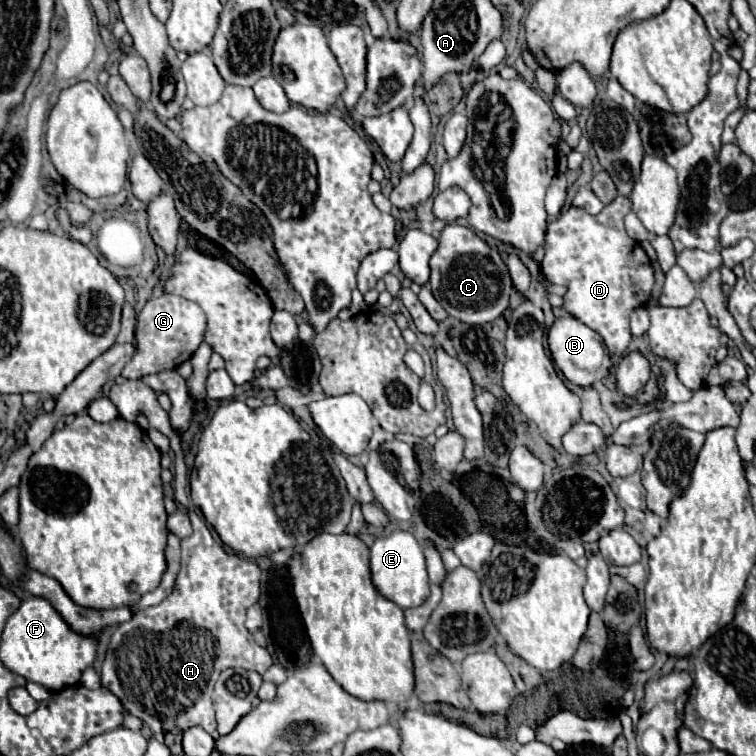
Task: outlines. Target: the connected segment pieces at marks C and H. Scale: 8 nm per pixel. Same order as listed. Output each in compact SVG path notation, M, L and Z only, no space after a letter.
M449 223L439 237L439 247L431 257L431 291L443 309L469 325L495 321L509 305L513 289L509 271L497 249L489 247L473 229Z
M193 511L189 513L189 517L193 535L181 541L181 569L171 595L159 605L137 611L131 621L121 623L115 629L101 669L101 685L123 703L123 709L129 715L139 717L153 729L157 729L159 721L165 733L183 733L195 725L203 727L207 733L213 733L217 725L211 693L221 671L229 667L243 667L263 675L273 663L269 651L257 645L253 635L245 627L245 611L259 599L261 569L247 557L227 553L213 539L207 523Z

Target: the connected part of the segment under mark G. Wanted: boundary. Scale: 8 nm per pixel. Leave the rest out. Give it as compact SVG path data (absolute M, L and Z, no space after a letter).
M163 293L161 297L149 299L137 317L135 355L125 365L123 377L139 379L143 375L151 375L151 373L179 367L179 363L191 359L191 355L201 345L203 333L205 333L205 323L207 321L205 321L201 307L183 299L183 297Z

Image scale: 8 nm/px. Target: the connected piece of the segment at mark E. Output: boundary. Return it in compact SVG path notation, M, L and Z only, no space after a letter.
M393 531L379 537L371 547L371 575L379 593L401 609L419 607L429 595L429 577L425 567L425 555L419 541L409 531Z

